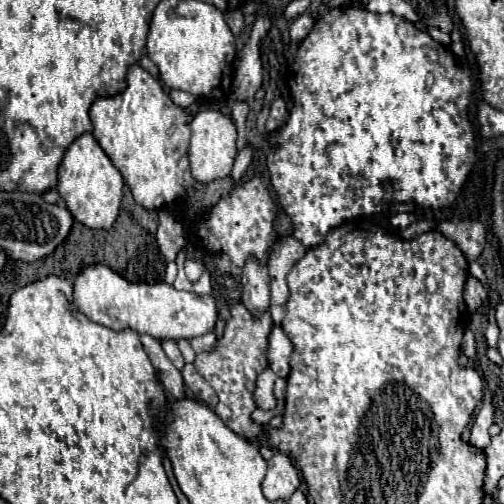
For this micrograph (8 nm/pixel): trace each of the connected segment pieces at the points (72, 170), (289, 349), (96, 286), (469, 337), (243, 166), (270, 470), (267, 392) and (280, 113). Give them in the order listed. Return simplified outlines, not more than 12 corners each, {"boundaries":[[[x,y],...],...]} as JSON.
{"boundaries":[[[91,133],[71,143],[57,191],[79,223],[111,229],[119,169]],[[279,325],[269,335],[269,367],[289,375],[293,345]],[[107,265],[75,279],[75,305],[115,331],[193,339],[213,295],[135,285]],[[471,329],[463,337],[463,353],[475,357],[475,337]],[[249,145],[239,151],[231,177],[239,181],[247,171],[253,149]],[[287,455],[267,461],[261,489],[269,501],[287,501],[301,483]],[[267,367],[255,383],[255,405],[271,411],[277,405],[273,383],[277,375]],[[275,99],[267,119],[267,129],[283,127],[287,117],[285,101]]]}

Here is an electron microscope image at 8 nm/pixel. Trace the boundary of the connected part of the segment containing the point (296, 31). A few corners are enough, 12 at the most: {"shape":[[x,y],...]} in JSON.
{"shape":[[309,13],[291,25],[291,41],[299,43],[313,29],[315,19]]}

